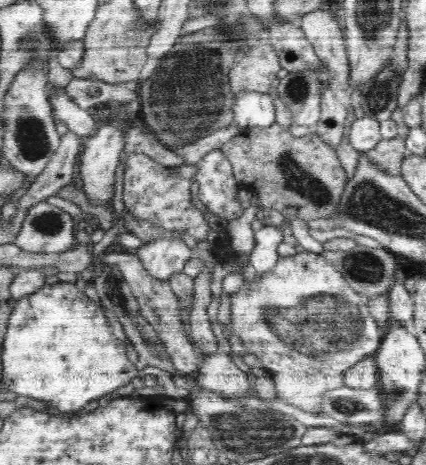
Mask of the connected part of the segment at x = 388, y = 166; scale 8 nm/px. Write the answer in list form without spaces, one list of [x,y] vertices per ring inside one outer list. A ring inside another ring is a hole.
[[[400,136],[383,138],[374,148],[364,152],[370,161],[378,165],[378,169],[396,176],[401,176],[401,162],[408,154],[405,138]]]

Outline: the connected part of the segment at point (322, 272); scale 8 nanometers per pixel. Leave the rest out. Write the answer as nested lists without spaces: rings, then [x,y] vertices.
[[[310,251],[281,256],[268,272],[231,294],[231,300],[230,332],[242,341],[246,353],[254,354],[262,369],[272,375],[277,398],[314,416],[325,415],[322,402],[326,390],[344,387],[346,370],[376,354],[387,333],[370,315],[369,299],[358,294],[322,255]]]

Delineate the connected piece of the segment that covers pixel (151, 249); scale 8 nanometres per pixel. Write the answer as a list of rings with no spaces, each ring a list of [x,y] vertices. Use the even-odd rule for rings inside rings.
[[[159,238],[144,242],[136,250],[144,268],[160,280],[183,270],[185,262],[194,256],[194,251],[182,239]]]

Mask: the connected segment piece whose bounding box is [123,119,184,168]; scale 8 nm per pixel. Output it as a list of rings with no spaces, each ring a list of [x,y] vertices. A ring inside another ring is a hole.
[[[139,120],[129,123],[129,128],[124,135],[124,150],[130,153],[143,153],[160,163],[164,167],[178,167],[183,165],[184,158],[176,150],[170,150],[161,141],[156,141],[151,134],[141,125]]]

